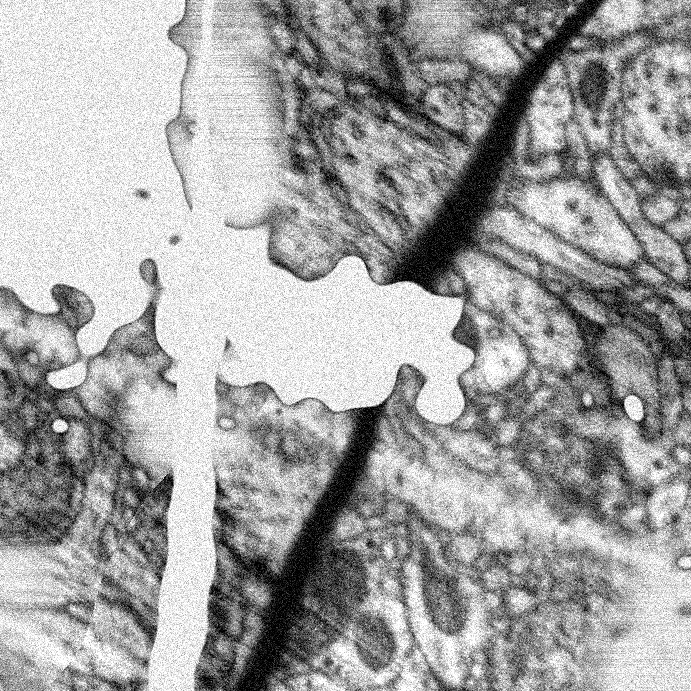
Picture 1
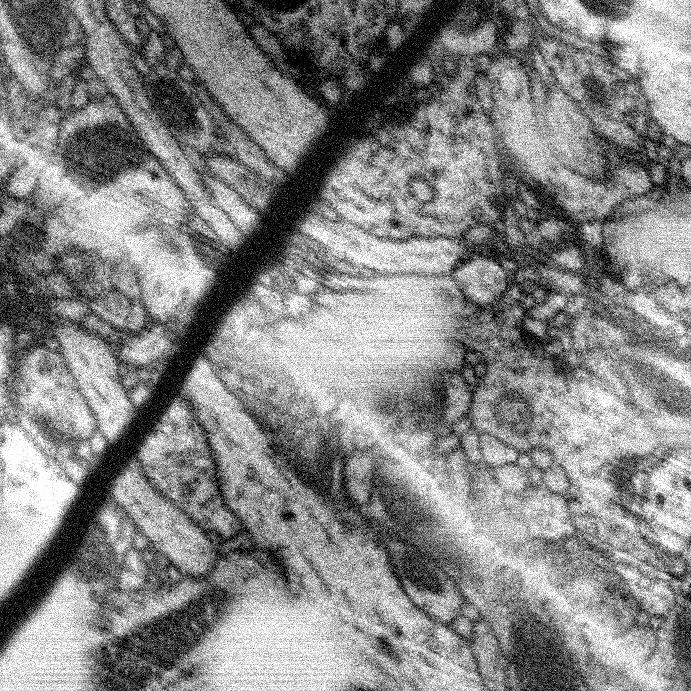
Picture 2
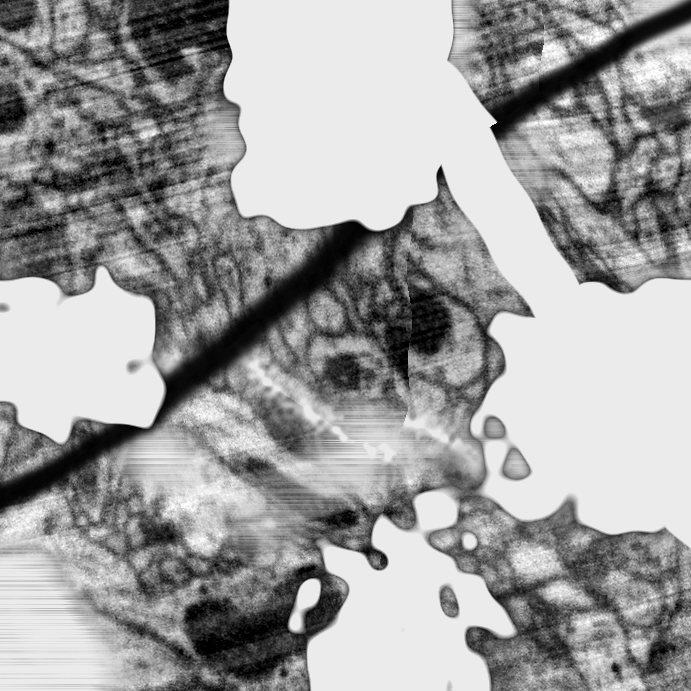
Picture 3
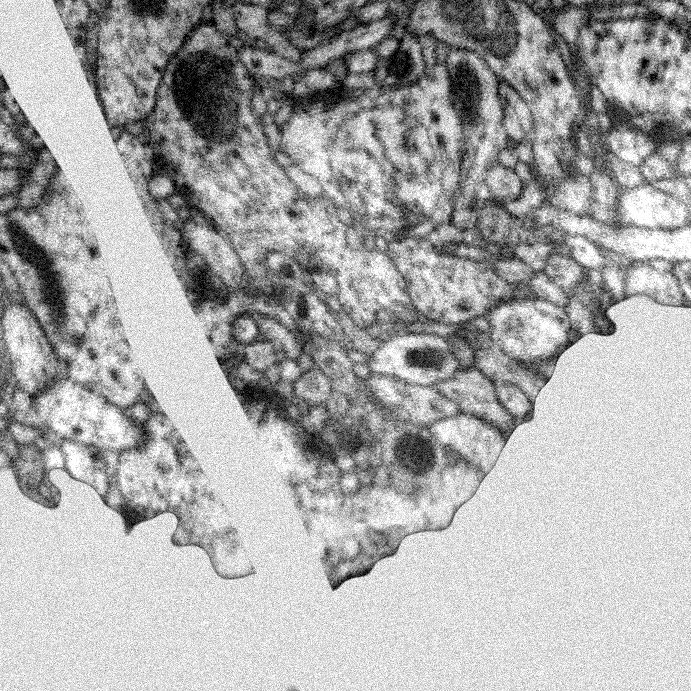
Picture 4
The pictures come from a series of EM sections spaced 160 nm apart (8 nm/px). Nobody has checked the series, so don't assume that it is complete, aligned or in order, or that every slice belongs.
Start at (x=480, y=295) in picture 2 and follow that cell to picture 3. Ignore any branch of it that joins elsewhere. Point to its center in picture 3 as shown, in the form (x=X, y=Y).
(x=436, y=338)

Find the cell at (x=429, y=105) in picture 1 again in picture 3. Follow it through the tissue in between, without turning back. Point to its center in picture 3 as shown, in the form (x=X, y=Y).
(x=476, y=70)

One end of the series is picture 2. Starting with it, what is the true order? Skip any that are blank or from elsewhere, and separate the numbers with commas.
2, 4, 1, 3

